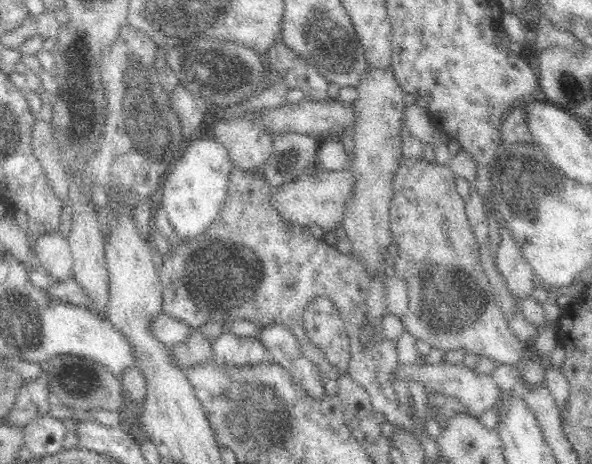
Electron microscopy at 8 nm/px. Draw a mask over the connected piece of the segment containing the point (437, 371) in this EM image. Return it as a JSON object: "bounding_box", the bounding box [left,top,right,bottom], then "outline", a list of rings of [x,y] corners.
{"bounding_box":[389,362,501,419],"outline":[[[443,362],[431,365],[398,363],[396,369],[389,375],[389,381],[392,386],[398,381],[407,384],[418,383],[425,388],[427,396],[442,395],[456,398],[467,409],[467,413],[477,419],[480,419],[487,410],[494,408],[497,396],[501,392],[493,381],[492,375],[479,376],[472,366],[467,366],[465,363],[459,365]]]}

